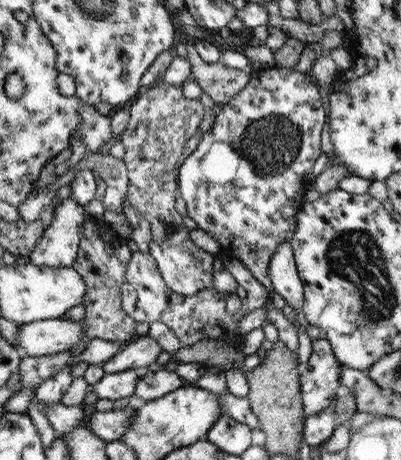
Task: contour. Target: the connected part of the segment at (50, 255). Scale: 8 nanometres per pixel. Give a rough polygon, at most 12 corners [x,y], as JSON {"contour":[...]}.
{"contour":[[69,195],[30,253],[30,264],[72,268],[84,222]]}

